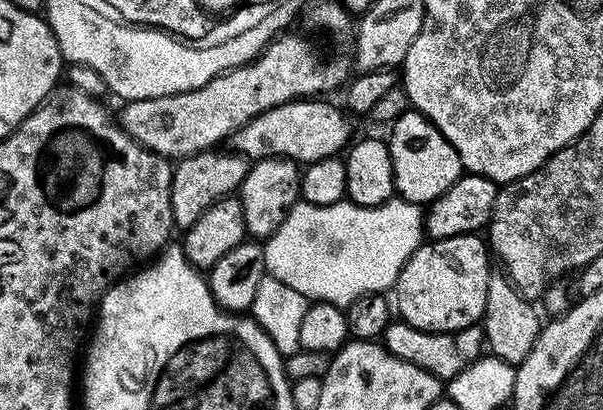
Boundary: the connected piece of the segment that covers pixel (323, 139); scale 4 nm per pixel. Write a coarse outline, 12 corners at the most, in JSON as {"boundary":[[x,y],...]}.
{"boundary":[[328,101],[270,107],[232,133],[252,163],[343,154],[349,114]]}

